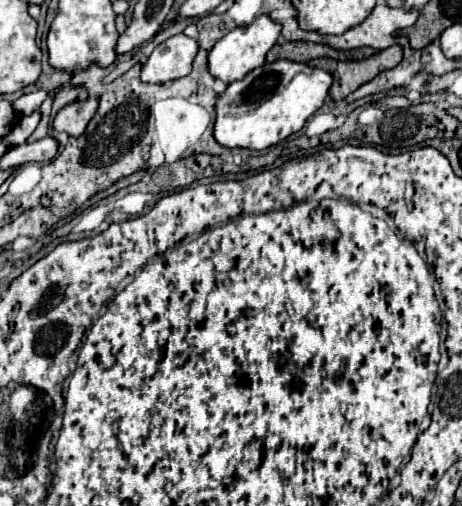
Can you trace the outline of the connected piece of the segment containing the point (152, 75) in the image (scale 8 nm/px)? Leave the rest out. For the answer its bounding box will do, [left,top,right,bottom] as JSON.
[141,33,199,83]

